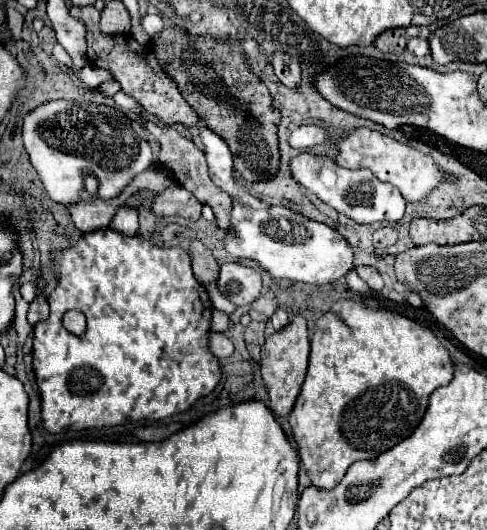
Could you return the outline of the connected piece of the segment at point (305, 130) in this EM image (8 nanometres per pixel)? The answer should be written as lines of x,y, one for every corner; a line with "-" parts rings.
302,125
296,131
290,133
290,145
296,149
312,149
314,145
322,143
326,137
326,131
318,125

